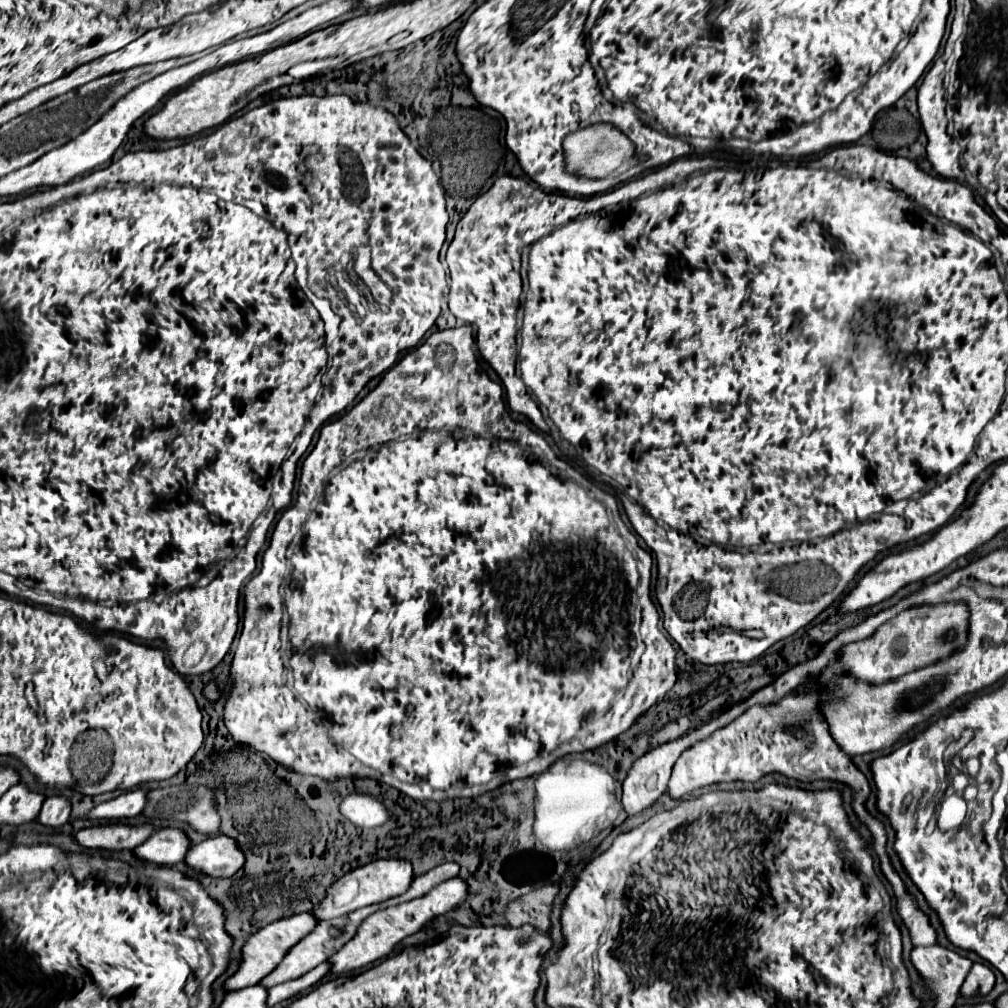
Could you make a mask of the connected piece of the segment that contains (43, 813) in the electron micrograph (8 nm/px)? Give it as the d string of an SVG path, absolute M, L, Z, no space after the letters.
M52 796L46 798L42 804L42 810L38 814L38 824L48 828L60 828L70 818L70 802L64 796Z

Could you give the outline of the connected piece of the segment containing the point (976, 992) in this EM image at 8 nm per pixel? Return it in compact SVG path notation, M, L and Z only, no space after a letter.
M974 964L970 968L970 974L966 976L962 988L960 988L960 996L964 998L974 998L974 996L986 996L992 988L994 988L994 972L984 966L984 964Z

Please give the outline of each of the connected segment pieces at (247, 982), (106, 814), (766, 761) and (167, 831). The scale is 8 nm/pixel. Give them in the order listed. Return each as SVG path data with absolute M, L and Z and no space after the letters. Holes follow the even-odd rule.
M298 914L294 918L284 918L278 920L270 926L264 926L262 930L258 930L256 934L252 934L252 938L246 940L246 944L242 946L242 960L240 966L236 970L236 974L232 974L226 982L224 982L224 990L232 992L232 990L240 990L240 988L248 988L258 984L264 976L268 976L286 956L286 952L298 942L302 940L306 934L310 934L310 930L316 926L316 920L312 914Z
M130 790L110 802L98 804L90 810L90 820L106 820L106 822L118 822L124 818L134 818L140 814L146 802L146 790Z
M818 684L802 686L798 694L790 694L790 698L784 698L782 704L774 706L754 706L748 712L744 712L740 718L736 718L732 724L726 728L716 730L710 738L694 744L694 748L686 750L672 772L672 778L668 782L668 796L672 800L682 800L684 796L690 796L696 788L718 784L718 782L758 782L762 776L770 772L778 772L786 778L794 780L832 780L846 784L852 790L852 808L856 818L868 826L872 834L872 850L880 860L880 872L884 878L890 882L896 900L898 900L898 914L902 922L906 924L910 932L910 940L914 946L932 946L936 944L936 932L930 926L928 918L918 910L914 898L906 892L902 878L894 872L890 866L888 854L886 854L886 832L884 824L872 816L866 814L864 810L864 800L870 794L870 784L866 776L852 764L850 756L838 750L828 734L828 726L822 722L816 706L816 690ZM810 690L810 694L806 694Z
M162 828L154 832L146 842L136 846L132 852L138 860L158 864L158 866L174 866L184 860L190 842L186 834L178 828Z

